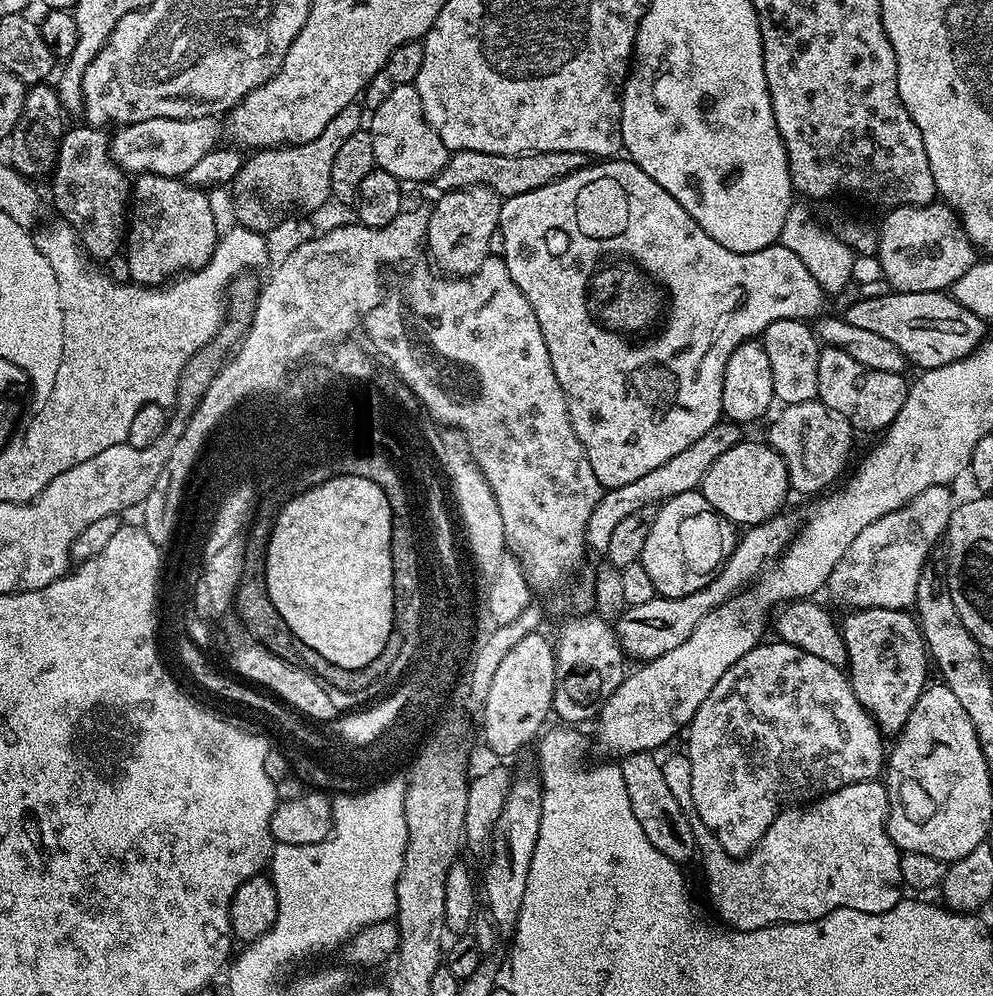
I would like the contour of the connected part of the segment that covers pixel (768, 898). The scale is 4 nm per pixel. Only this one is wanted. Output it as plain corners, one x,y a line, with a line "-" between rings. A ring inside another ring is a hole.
879,779
867,780
846,786
842,790
829,792
827,796
820,797
819,800
805,802
799,806
793,806
784,809
770,822
766,834
756,843
755,848
747,856
739,858
731,856
726,852
724,847
718,842
706,825
697,823
696,830
696,847
698,849
698,860
704,863
704,876
708,879
708,896
712,899
712,908
725,920
729,929
737,932
749,932
759,928
768,928
771,924
797,924
798,922
814,922
820,920
826,914
830,914
839,908
849,908
850,910
862,910
866,914
882,914
890,910
902,899
902,893
906,885
902,878
902,866
900,865
901,851
894,846
894,842
888,833
888,789
884,787

